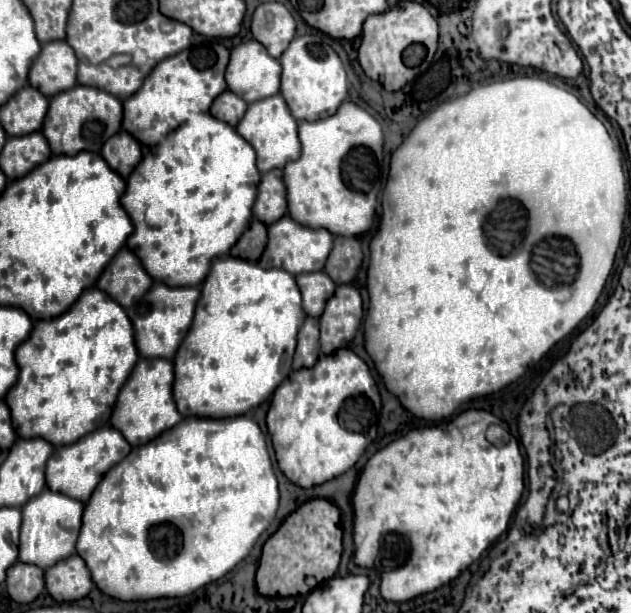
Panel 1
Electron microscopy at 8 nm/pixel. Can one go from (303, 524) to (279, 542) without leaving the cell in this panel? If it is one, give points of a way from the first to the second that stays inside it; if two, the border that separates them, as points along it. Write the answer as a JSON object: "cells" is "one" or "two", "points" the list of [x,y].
{"cells":"one","points":[[291,535]]}

